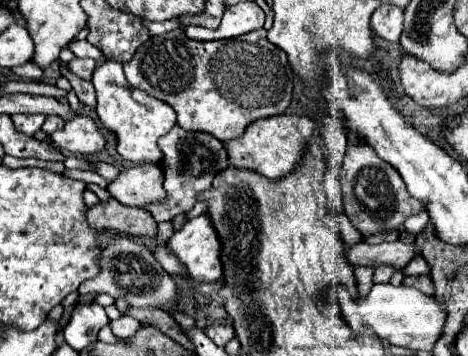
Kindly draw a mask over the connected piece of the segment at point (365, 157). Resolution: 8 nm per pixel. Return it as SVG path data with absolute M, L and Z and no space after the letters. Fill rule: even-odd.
M348 145L340 171L340 187L344 195L344 213L362 237L394 231L406 221L406 217L422 211L420 203L408 195L400 173L390 163L382 161L368 145Z

